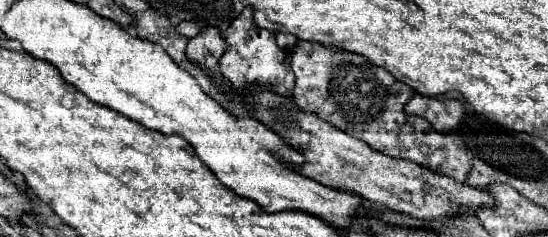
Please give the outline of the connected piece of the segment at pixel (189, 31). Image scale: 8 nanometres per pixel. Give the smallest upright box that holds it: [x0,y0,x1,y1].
[175,21,201,38]

